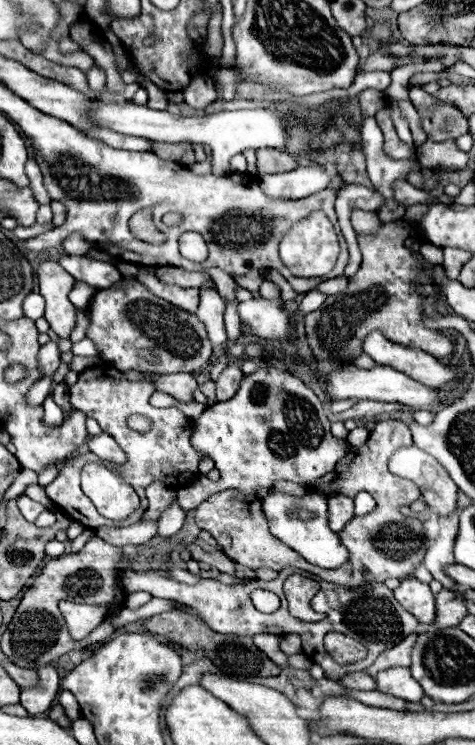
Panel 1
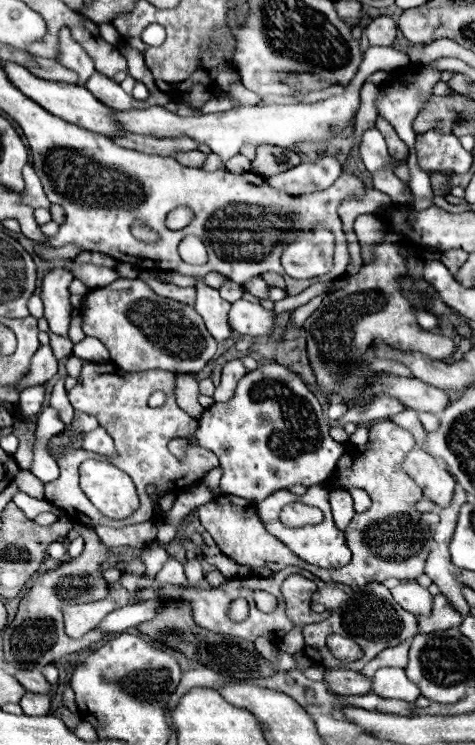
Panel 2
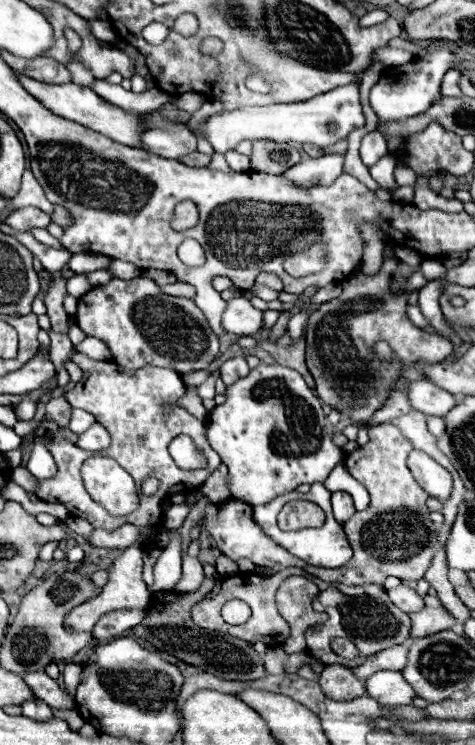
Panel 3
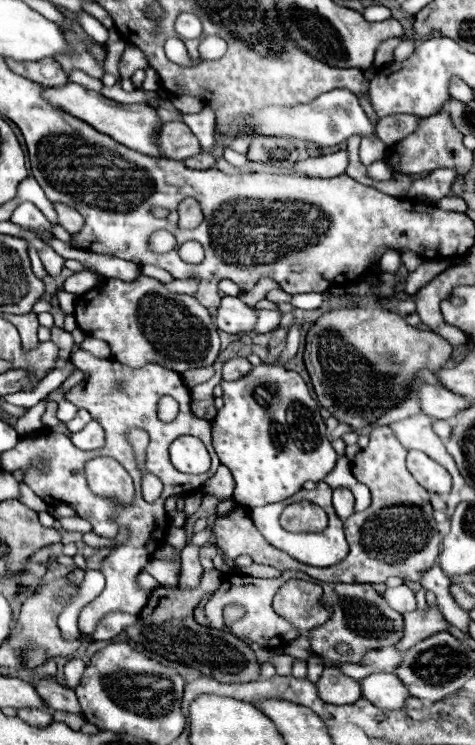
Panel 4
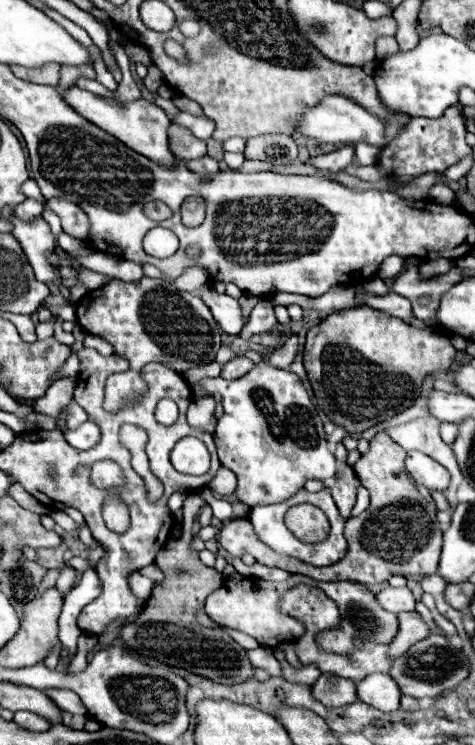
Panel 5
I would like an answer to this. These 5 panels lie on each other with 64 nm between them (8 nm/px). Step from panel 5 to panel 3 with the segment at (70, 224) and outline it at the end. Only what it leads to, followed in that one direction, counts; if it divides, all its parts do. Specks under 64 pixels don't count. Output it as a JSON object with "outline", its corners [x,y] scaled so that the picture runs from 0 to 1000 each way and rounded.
{"outline":[[[114,277],[114,287],[109,287],[109,298],[118,298],[118,301],[126,301],[131,306],[143,306],[152,298],[156,298],[156,293],[152,293],[152,287],[135,279],[135,277]]]}

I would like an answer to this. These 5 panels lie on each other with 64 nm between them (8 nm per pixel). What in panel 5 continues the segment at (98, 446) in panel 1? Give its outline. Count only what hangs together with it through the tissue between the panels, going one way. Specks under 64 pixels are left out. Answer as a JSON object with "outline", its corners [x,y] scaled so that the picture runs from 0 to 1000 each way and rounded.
{"outline":[[[189,564],[173,566],[173,569],[168,569],[164,574],[156,574],[156,577],[135,577],[139,593],[143,593],[147,599],[164,601],[164,604],[194,601],[194,599],[202,596],[206,585],[211,585],[211,577],[206,577],[206,572],[202,572],[198,566],[189,566]]]}

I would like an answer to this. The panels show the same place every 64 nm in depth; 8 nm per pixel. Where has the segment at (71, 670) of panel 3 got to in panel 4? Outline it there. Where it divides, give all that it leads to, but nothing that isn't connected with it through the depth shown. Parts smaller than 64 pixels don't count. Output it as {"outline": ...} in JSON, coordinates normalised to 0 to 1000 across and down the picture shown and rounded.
{"outline":[[[152,883],[152,886],[143,886],[143,891],[135,894],[135,907],[139,907],[139,921],[143,921],[143,923],[152,923],[156,918],[164,918],[177,897],[181,897],[181,891],[177,891],[173,883]]]}

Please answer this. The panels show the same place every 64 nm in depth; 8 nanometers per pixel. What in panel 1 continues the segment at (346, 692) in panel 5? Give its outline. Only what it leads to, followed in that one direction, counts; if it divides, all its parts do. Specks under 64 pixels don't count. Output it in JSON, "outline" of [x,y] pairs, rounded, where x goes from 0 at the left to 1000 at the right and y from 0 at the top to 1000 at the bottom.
{"outline":[[[737,902],[737,905],[720,907],[712,915],[716,915],[724,923],[733,923],[733,926],[762,926],[762,929],[771,929],[771,926],[792,926],[787,910],[775,907],[771,902]]]}

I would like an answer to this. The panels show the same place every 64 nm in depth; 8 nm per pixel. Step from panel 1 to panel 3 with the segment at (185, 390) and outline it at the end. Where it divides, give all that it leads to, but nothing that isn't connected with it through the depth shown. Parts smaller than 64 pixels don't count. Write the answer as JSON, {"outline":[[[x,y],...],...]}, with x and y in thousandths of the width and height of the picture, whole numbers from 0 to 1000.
{"outline":[[[392,518],[392,532],[375,540],[375,545],[392,548],[404,558],[413,558],[413,561],[421,561],[421,564],[434,561],[434,550],[429,550],[429,545],[425,545],[425,537],[413,532],[413,521]]]}

